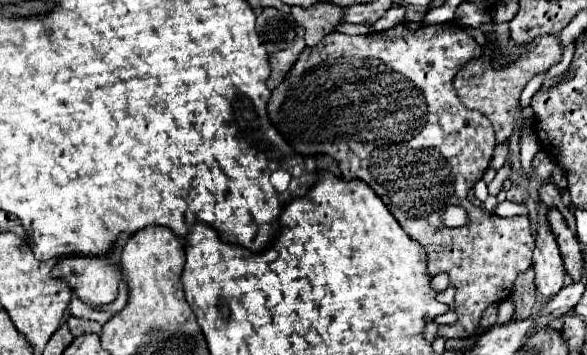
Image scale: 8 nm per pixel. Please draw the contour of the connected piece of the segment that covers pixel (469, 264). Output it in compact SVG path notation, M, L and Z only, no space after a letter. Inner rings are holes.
M397 24L385 32L373 32L373 34L365 34L365 36L347 36L347 34L339 34L339 32L331 32L327 34L317 46L313 48L305 48L299 56L299 60L295 62L295 66L289 70L289 74L283 78L283 82L271 92L271 98L269 98L269 104L267 104L267 112L269 112L269 120L271 124L277 128L277 132L291 144L291 148L303 156L309 156L309 150L311 154L329 154L333 156L339 164L341 164L341 174L351 180L351 178L359 178L363 182L367 182L375 194L385 202L385 206L391 210L391 214L397 218L397 222L401 224L401 228L411 236L415 238L417 242L421 242L421 246L425 246L427 250L427 270L429 274L441 274L441 272L447 272L449 274L449 282L455 286L455 312L457 312L457 322L451 324L451 326L439 326L437 328L437 336L443 336L443 338L467 338L471 334L477 332L479 328L479 322L481 322L481 316L485 312L487 306L491 304L497 304L505 298L509 298L511 290L513 290L513 282L515 278L521 274L521 272L527 272L531 268L531 252L533 252L533 246L535 246L535 238L533 238L533 232L531 232L531 222L529 222L529 216L519 216L519 218L501 218L501 216L495 216L495 214L489 214L485 212L483 208L475 206L469 202L467 198L467 192L471 190L471 186L481 180L483 172L487 170L489 166L489 160L491 160L491 154L493 154L493 148L495 148L495 134L493 134L493 126L491 122L479 114L479 112L473 112L469 108L465 108L459 98L457 98L457 92L453 88L453 78L457 74L457 70L469 62L471 58L475 56L481 56L481 46L467 34L461 30L461 26L457 24L437 24L437 26L431 26L431 24ZM449 204L459 204L467 210L471 222L467 226L461 226L461 228L447 228L443 226L441 222L441 216L445 212L445 208Z

